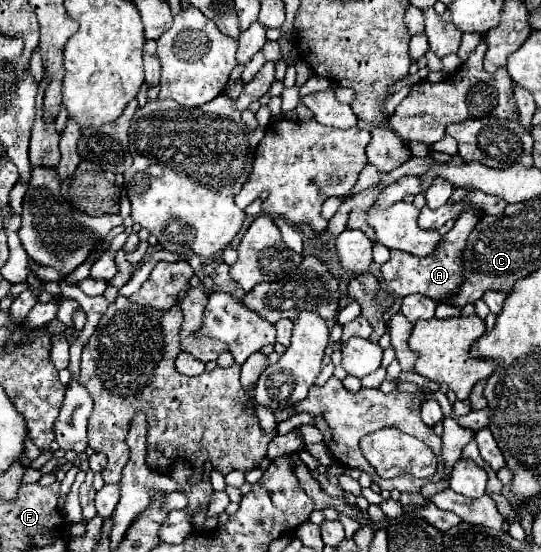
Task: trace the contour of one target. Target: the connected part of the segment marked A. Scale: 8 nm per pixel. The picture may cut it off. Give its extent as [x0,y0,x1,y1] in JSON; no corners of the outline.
[380,209,478,301]

